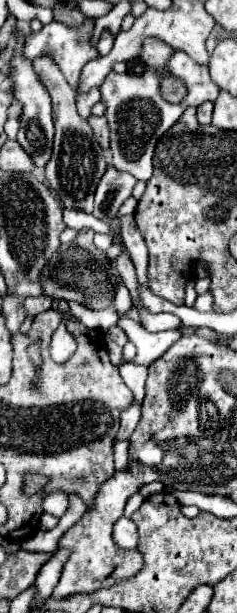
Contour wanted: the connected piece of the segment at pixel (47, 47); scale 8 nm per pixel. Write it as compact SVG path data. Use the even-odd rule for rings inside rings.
M84 19L84 23L78 25L78 27L70 27L70 25L64 25L64 23L60 23L60 21L52 21L52 23L48 23L48 25L44 25L40 31L26 35L24 45L22 45L22 57L24 57L24 59L34 59L34 57L38 57L38 53L50 53L50 55L54 57L54 61L58 61L60 71L64 73L68 85L70 85L72 89L78 89L78 81L80 81L80 71L82 71L82 67L84 67L88 61L100 57L98 49L90 43L92 31L94 31L94 19Z

